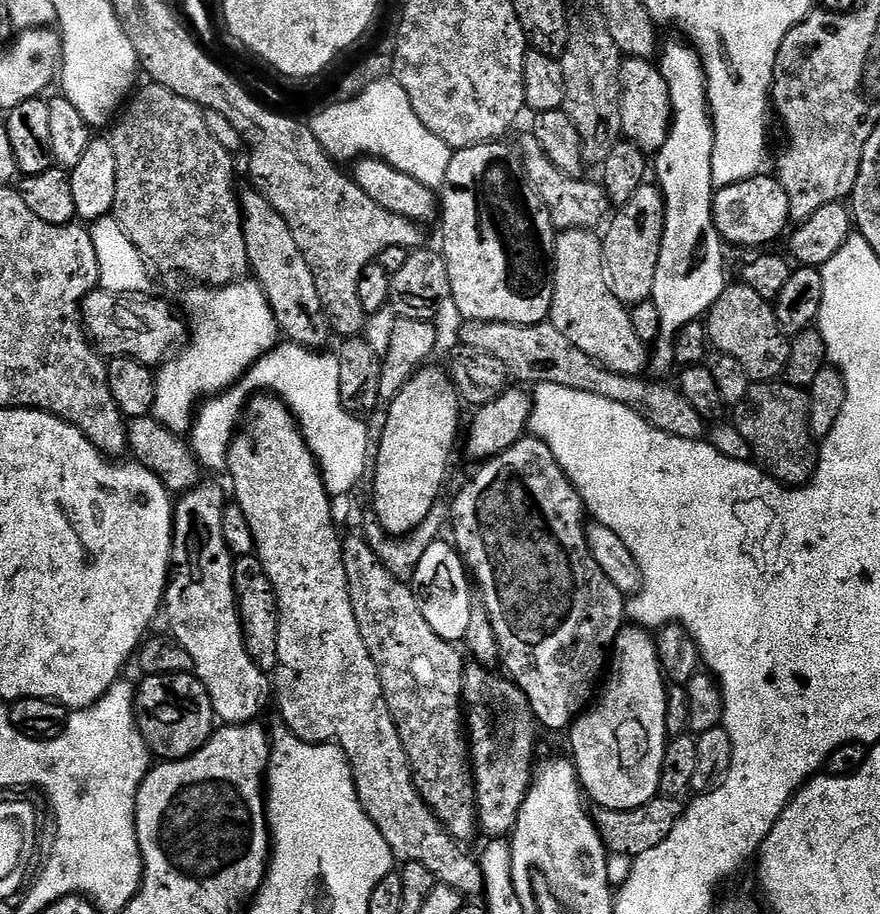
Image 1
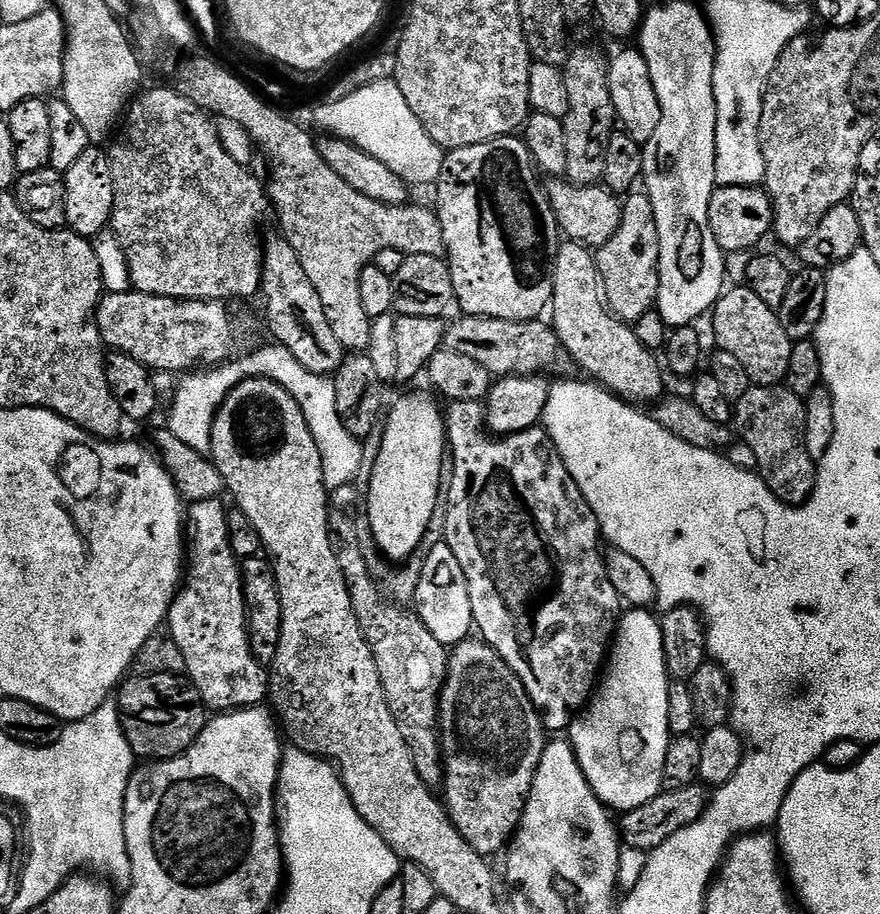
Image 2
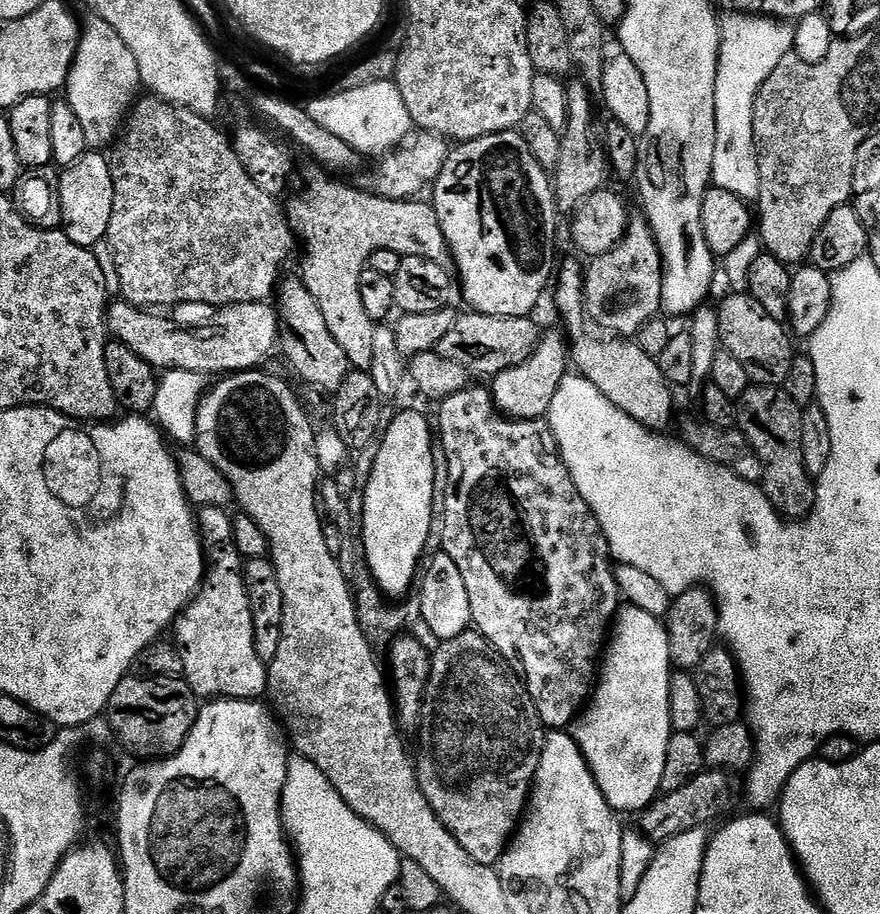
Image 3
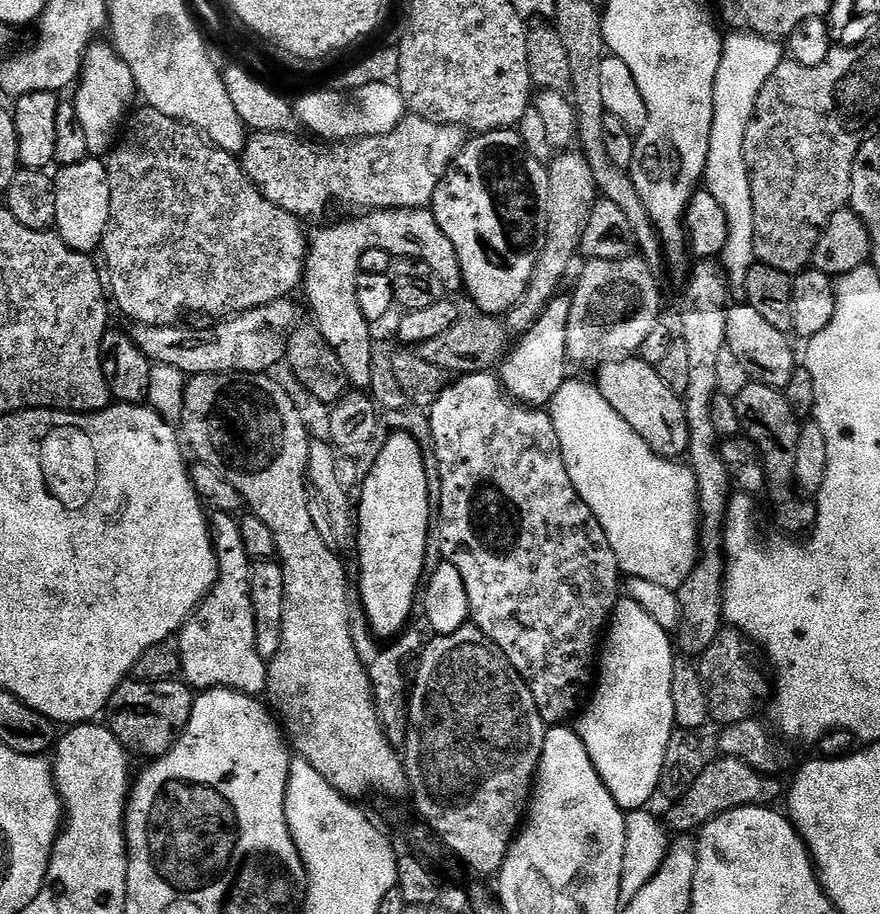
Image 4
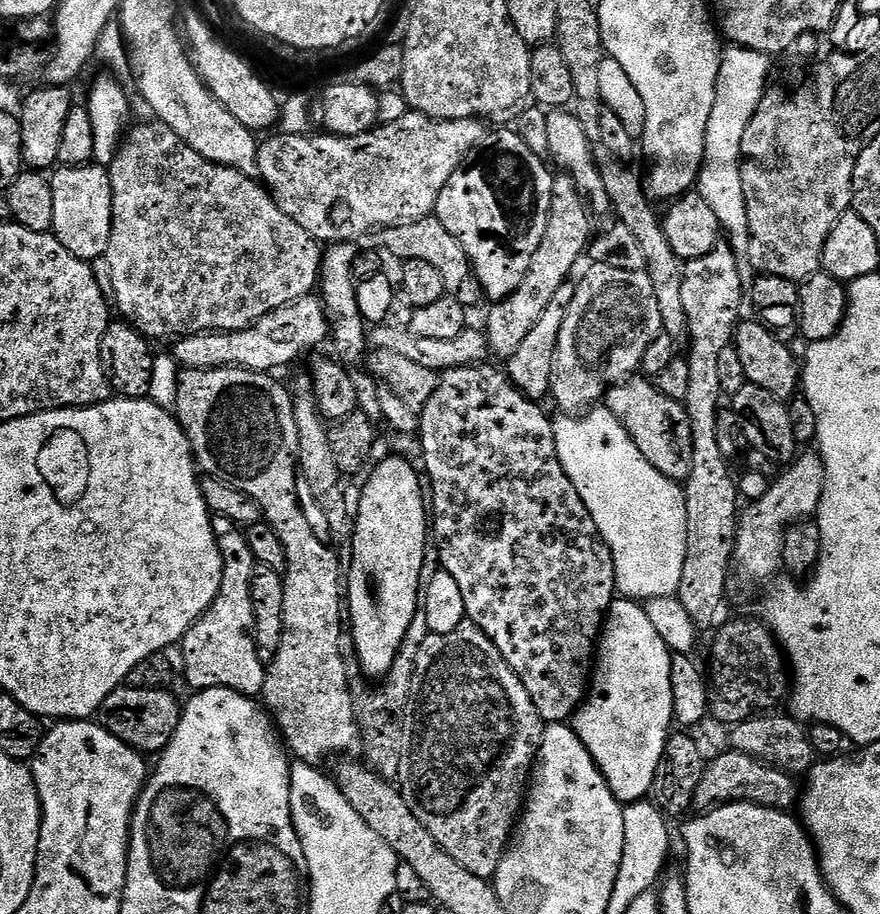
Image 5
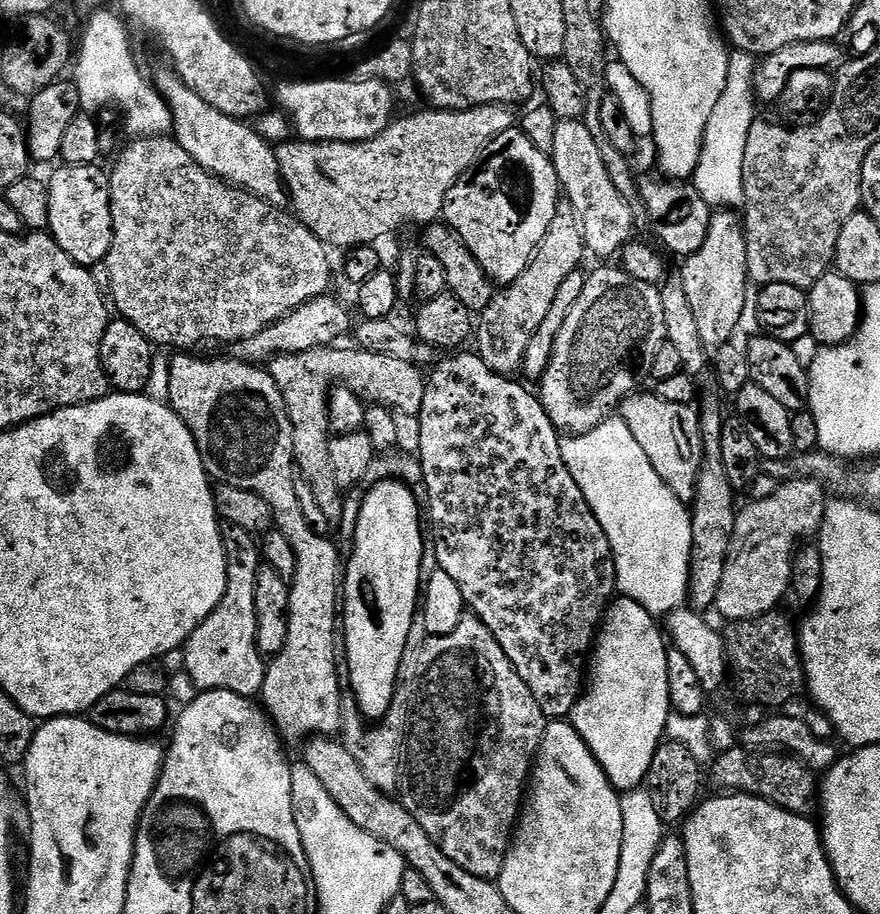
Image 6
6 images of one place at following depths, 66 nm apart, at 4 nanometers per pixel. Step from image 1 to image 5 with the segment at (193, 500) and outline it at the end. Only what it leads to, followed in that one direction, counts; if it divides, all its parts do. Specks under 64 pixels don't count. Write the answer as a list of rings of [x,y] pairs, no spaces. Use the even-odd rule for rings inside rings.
[[[213,516],[212,529],[216,535],[216,545],[222,554],[222,586],[218,590],[214,602],[199,616],[198,619],[196,619],[194,626],[190,626],[190,630],[183,638],[182,649],[184,648],[184,668],[182,664],[182,676],[185,676],[185,678],[188,679],[188,684],[192,687],[192,690],[199,690],[201,688],[229,688],[235,692],[241,692],[243,696],[256,698],[263,693],[264,673],[266,671],[266,665],[258,658],[258,650],[256,649],[256,643],[254,642],[254,602],[250,602],[250,582],[252,581],[252,575],[256,569],[257,562],[254,558],[254,553],[250,550],[250,542],[248,541],[247,535],[241,531],[233,520],[230,518],[222,518],[221,516]]]

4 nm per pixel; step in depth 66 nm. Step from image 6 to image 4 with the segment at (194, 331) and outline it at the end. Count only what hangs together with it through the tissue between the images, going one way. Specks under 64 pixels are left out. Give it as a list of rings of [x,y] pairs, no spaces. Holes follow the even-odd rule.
[[[147,106],[141,109],[141,112],[136,110],[131,113],[126,124],[128,133],[123,133],[122,139],[106,156],[110,178],[110,222],[106,226],[102,253],[108,263],[109,280],[106,284],[110,289],[110,296],[115,307],[117,304],[121,314],[129,316],[136,324],[166,326],[181,323],[185,319],[183,316],[188,316],[191,312],[196,316],[227,318],[239,316],[240,313],[249,312],[258,306],[266,306],[270,302],[289,299],[293,295],[291,292],[295,288],[297,291],[304,283],[309,241],[306,232],[304,236],[305,225],[297,217],[291,216],[286,210],[274,206],[274,202],[266,199],[254,186],[254,182],[250,182],[247,174],[240,169],[239,159],[233,153],[215,148],[189,124],[183,124],[182,121],[174,118],[166,118],[166,114]]]

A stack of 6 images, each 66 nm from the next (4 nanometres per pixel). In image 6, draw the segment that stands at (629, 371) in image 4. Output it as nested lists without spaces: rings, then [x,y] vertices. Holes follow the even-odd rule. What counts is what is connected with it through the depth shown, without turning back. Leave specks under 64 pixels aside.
[[[637,390],[620,403],[619,419],[630,426],[630,434],[638,441],[638,446],[650,458],[654,474],[670,486],[670,490],[680,500],[691,502],[696,496],[696,483],[704,457],[704,443],[700,429],[699,411],[691,404],[666,402],[656,396],[655,391]]]

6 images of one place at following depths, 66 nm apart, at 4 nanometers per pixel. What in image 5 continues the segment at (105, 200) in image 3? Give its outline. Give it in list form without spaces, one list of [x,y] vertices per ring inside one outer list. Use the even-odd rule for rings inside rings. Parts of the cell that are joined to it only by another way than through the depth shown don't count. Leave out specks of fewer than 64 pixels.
[[[84,164],[80,168],[57,167],[51,173],[54,190],[54,226],[52,235],[78,258],[94,261],[108,251],[112,225],[112,187],[107,167]]]

